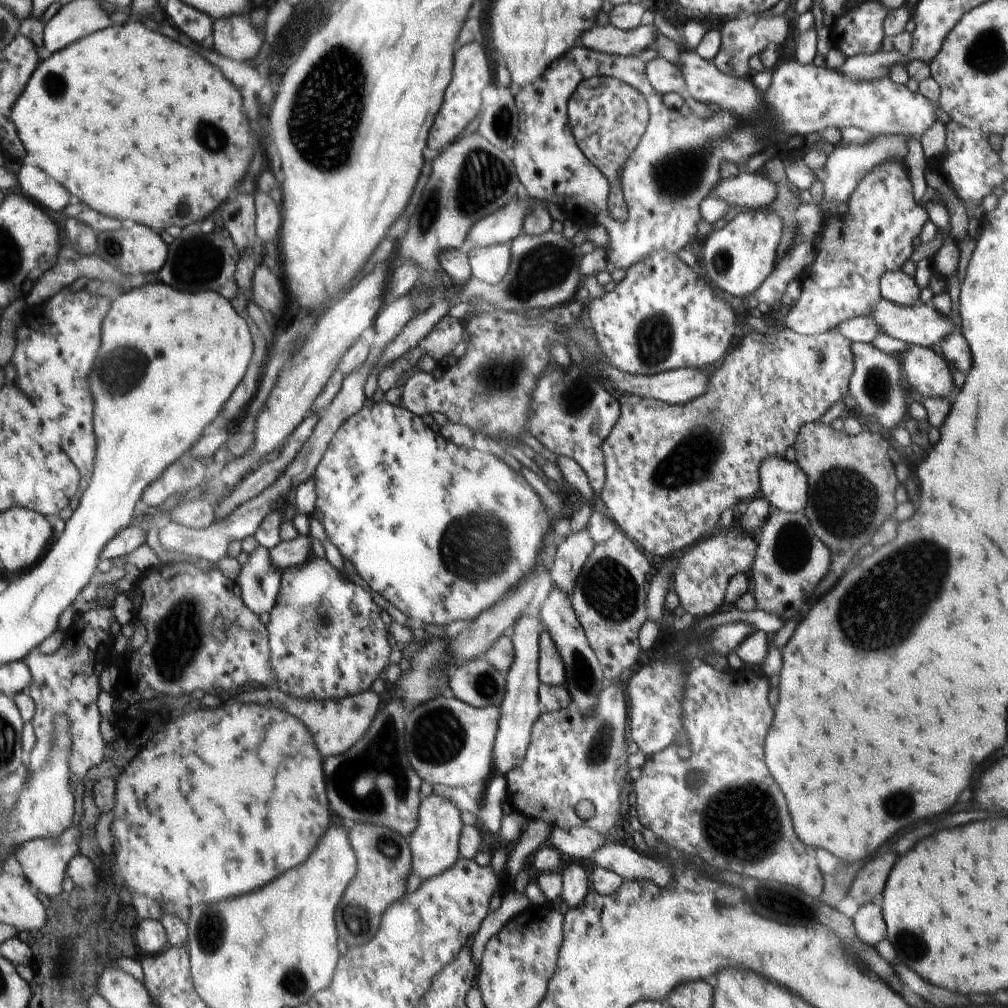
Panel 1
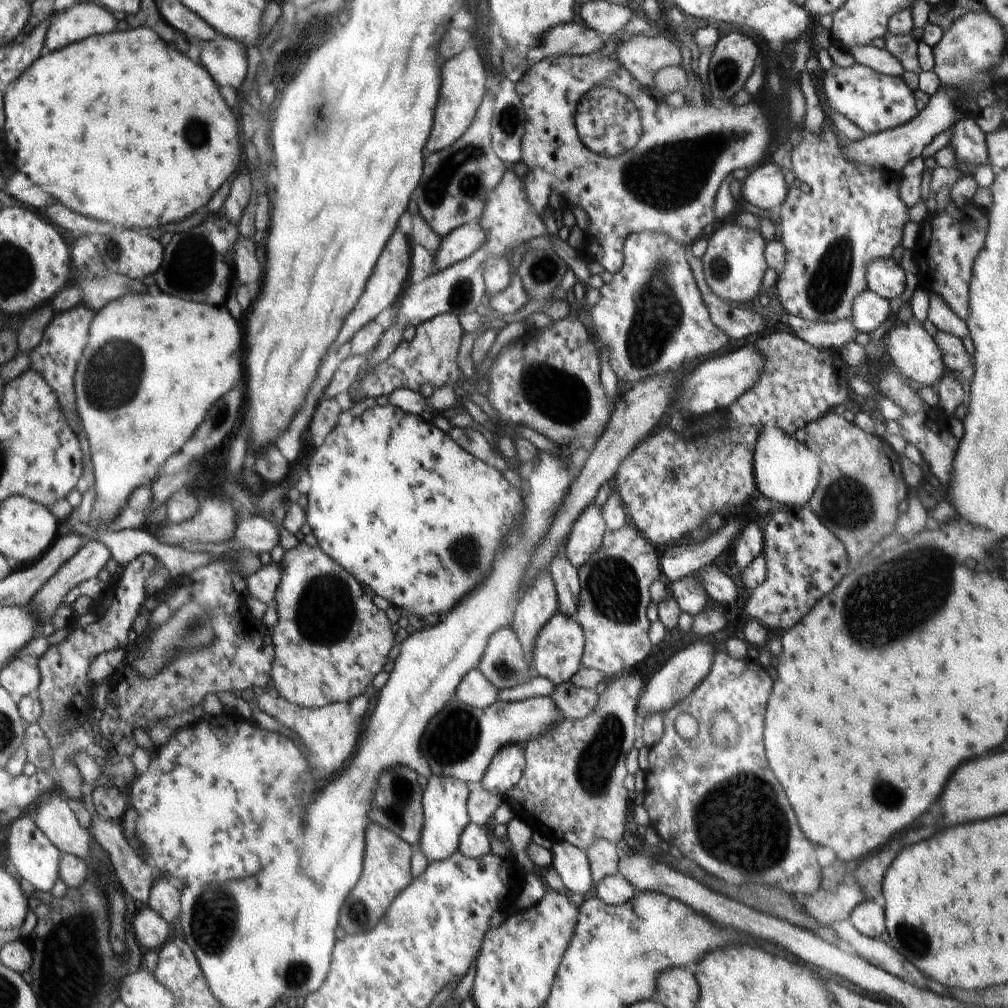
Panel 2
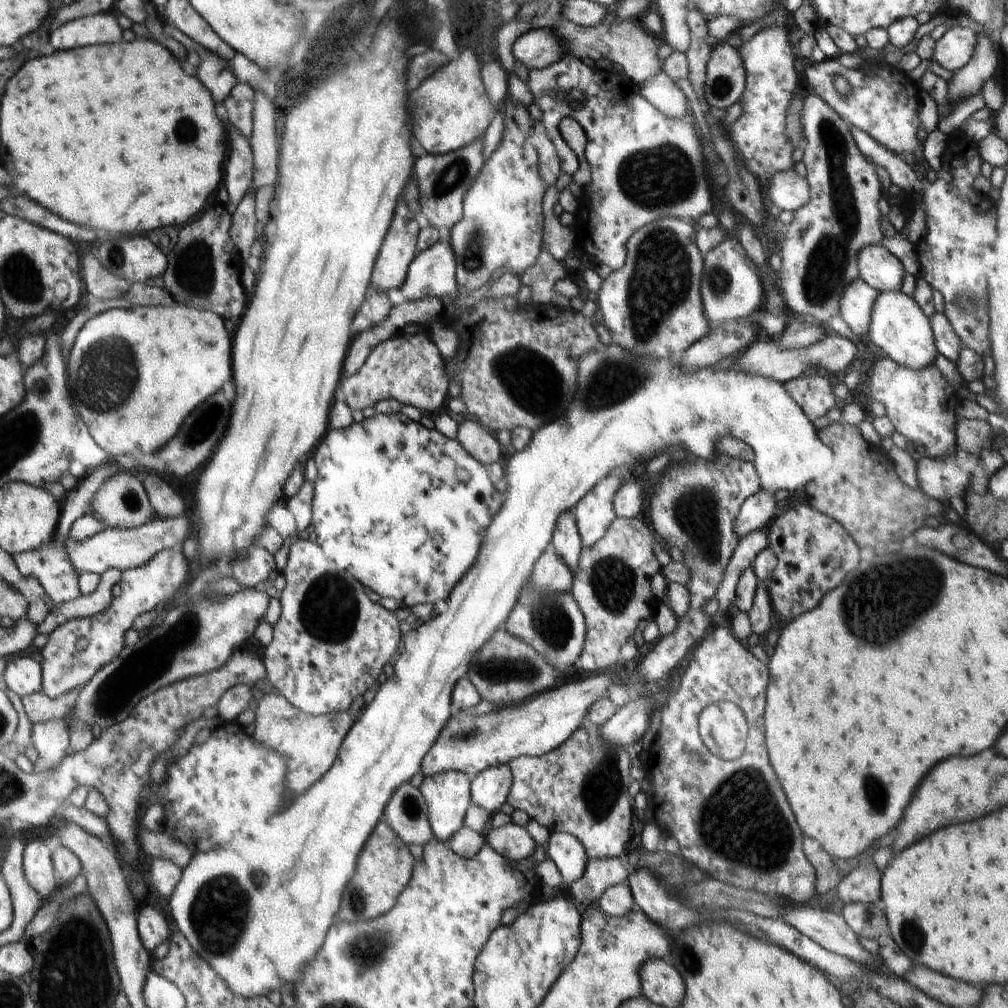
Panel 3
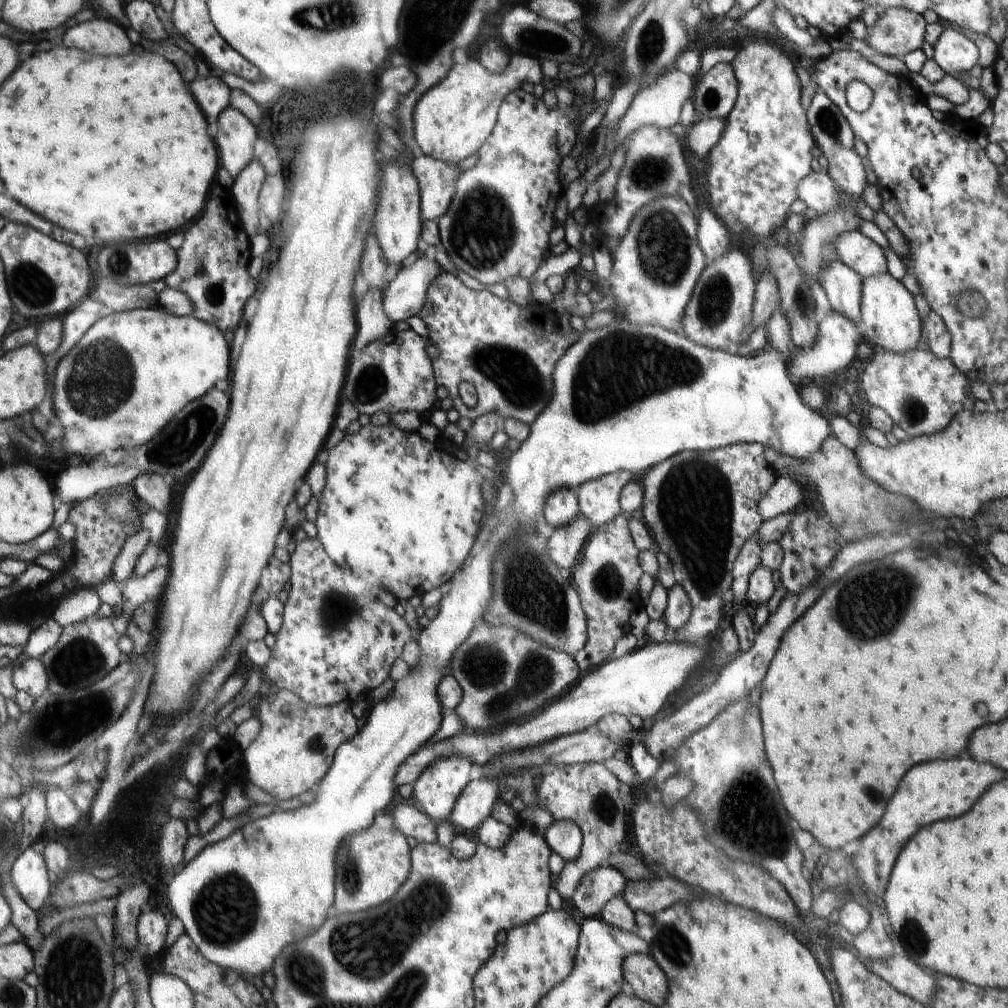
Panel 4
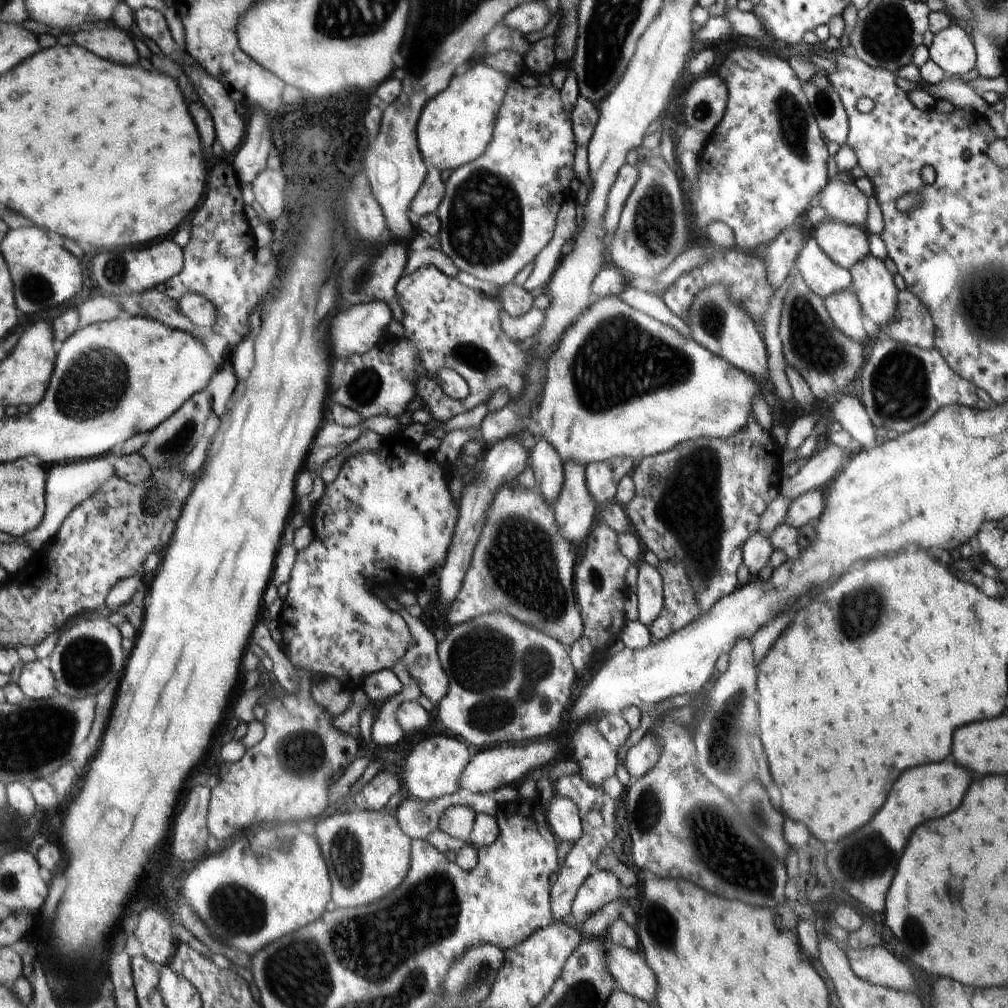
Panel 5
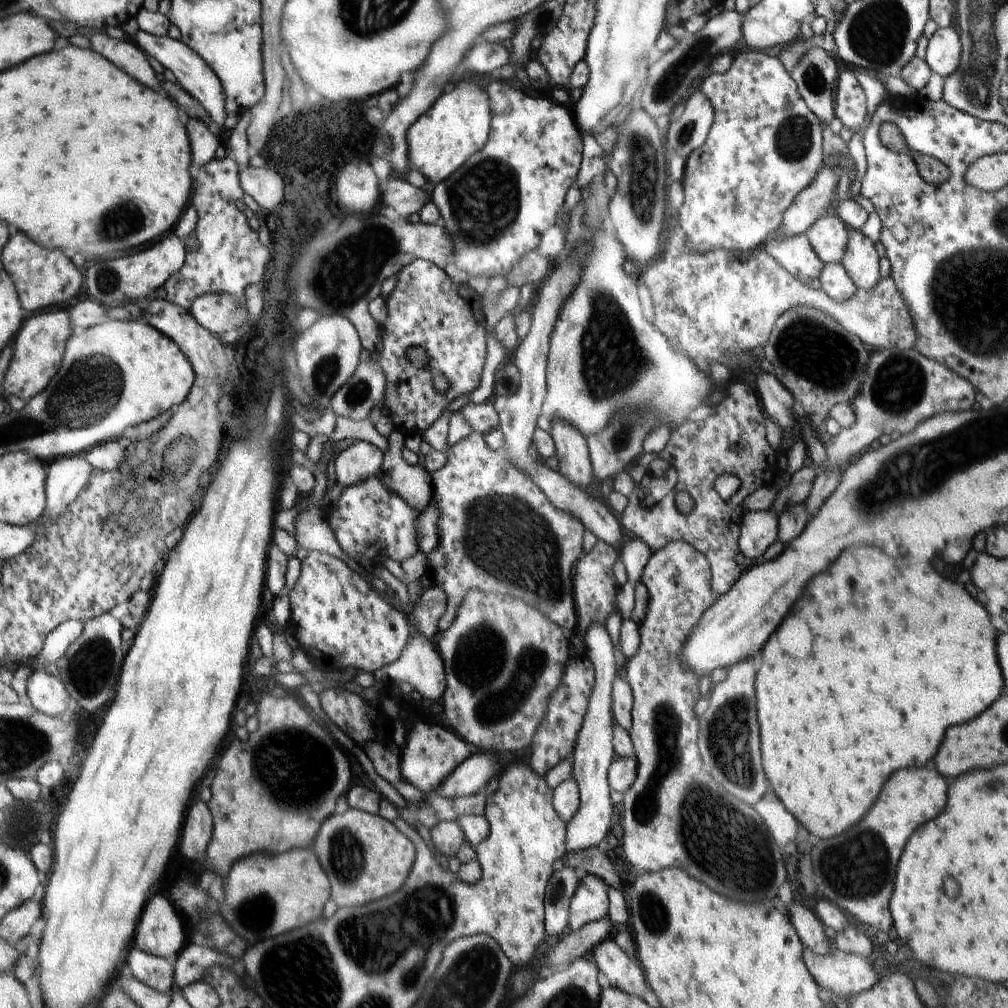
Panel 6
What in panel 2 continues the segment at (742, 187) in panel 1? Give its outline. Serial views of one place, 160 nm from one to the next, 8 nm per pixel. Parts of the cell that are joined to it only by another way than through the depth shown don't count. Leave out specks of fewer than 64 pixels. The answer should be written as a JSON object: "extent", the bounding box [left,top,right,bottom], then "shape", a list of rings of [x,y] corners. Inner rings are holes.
{"extent":[742,162,789,212],"shape":[[[773,162],[758,166],[742,183],[743,198],[762,210],[778,212],[789,191],[783,170]]]}

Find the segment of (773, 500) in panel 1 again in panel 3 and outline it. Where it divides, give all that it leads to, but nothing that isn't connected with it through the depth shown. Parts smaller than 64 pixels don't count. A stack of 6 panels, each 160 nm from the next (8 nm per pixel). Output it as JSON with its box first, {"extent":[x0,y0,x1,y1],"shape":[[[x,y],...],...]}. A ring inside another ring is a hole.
{"extent":[169,341,832,998],"shape":[[[616,341],[609,344],[601,344],[594,350],[584,352],[583,355],[576,360],[576,380],[575,391],[571,403],[566,407],[566,416],[562,415],[556,420],[550,421],[548,424],[543,424],[537,431],[533,432],[531,441],[514,455],[505,459],[503,465],[505,470],[505,479],[507,481],[507,490],[504,493],[504,502],[502,502],[496,515],[493,516],[489,527],[483,534],[483,539],[475,558],[474,564],[466,571],[466,574],[458,581],[458,584],[450,591],[446,598],[448,603],[448,610],[445,613],[438,613],[432,619],[422,621],[420,627],[411,629],[406,634],[401,636],[402,646],[393,660],[394,673],[390,678],[382,678],[380,685],[377,688],[376,695],[372,703],[367,705],[363,714],[360,716],[357,724],[345,736],[344,743],[341,744],[340,754],[337,756],[336,762],[332,766],[332,770],[324,775],[317,783],[314,783],[308,791],[303,792],[294,802],[274,820],[270,820],[270,824],[264,826],[264,830],[260,830],[260,834],[256,834],[252,840],[252,844],[244,844],[240,846],[238,858],[234,858],[234,862],[226,862],[230,858],[222,858],[216,850],[210,852],[198,852],[192,856],[190,864],[184,868],[181,874],[181,881],[174,887],[173,893],[169,898],[170,910],[172,918],[178,926],[178,930],[184,934],[186,940],[192,947],[214,968],[216,972],[226,981],[226,984],[240,996],[247,998],[264,995],[268,990],[275,988],[280,990],[282,982],[296,982],[302,966],[314,958],[314,954],[318,952],[318,948],[322,946],[328,928],[334,922],[334,914],[340,908],[340,900],[342,900],[342,890],[346,883],[354,874],[356,868],[356,859],[360,851],[364,848],[369,836],[377,828],[377,824],[384,814],[386,805],[394,791],[405,782],[408,782],[414,774],[420,772],[420,765],[422,757],[434,746],[440,731],[446,726],[447,721],[451,717],[452,708],[452,689],[454,685],[464,675],[467,674],[470,661],[478,652],[478,649],[494,634],[497,628],[504,626],[509,617],[510,611],[514,608],[518,597],[520,596],[524,583],[529,580],[534,563],[540,555],[550,546],[553,537],[554,525],[556,519],[565,510],[574,509],[578,501],[593,487],[598,481],[606,478],[615,471],[624,470],[625,467],[630,467],[636,462],[636,458],[642,458],[643,461],[649,462],[660,452],[664,452],[670,446],[682,444],[685,450],[690,450],[692,454],[698,459],[708,460],[712,453],[712,436],[721,437],[726,432],[734,438],[744,440],[756,455],[752,464],[755,466],[763,489],[772,491],[773,493],[779,490],[788,490],[789,494],[798,492],[799,488],[805,488],[811,480],[816,480],[818,476],[824,474],[826,468],[832,464],[832,450],[828,446],[824,446],[819,439],[818,430],[814,427],[814,421],[806,416],[806,413],[800,408],[800,405],[790,396],[790,393],[785,387],[785,383],[778,382],[770,377],[754,374],[748,371],[737,371],[732,367],[726,366],[724,370],[718,370],[717,363],[708,365],[699,369],[682,369],[683,366],[679,363],[680,354],[668,353],[661,357],[660,355],[636,355],[630,349],[624,348]]]}

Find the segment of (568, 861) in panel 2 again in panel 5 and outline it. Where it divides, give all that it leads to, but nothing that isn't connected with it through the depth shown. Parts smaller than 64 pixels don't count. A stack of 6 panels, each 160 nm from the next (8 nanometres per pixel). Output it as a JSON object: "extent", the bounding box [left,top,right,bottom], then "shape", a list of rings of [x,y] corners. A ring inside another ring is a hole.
{"extent":[546,795,582,844],"shape":[[[555,795],[546,809],[550,828],[558,841],[574,844],[582,834],[577,802],[567,796]]]}

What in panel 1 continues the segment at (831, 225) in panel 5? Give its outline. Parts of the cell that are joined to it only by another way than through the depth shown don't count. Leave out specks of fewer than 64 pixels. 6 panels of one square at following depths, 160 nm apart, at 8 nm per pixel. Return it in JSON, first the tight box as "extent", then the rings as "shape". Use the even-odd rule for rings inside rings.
{"extent":[880,270,921,307],"shape":[[[901,270],[885,272],[880,277],[880,294],[882,299],[903,307],[912,307],[920,302],[921,290],[914,278]]]}

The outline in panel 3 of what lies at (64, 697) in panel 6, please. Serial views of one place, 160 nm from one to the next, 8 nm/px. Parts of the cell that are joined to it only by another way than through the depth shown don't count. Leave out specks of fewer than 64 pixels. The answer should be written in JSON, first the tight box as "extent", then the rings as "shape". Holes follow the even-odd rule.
{"extent":[1,656,42,696],"shape":[[[14,656],[8,662],[1,684],[4,688],[13,690],[18,696],[30,693],[40,693],[42,686],[42,669],[38,659],[30,656]]]}

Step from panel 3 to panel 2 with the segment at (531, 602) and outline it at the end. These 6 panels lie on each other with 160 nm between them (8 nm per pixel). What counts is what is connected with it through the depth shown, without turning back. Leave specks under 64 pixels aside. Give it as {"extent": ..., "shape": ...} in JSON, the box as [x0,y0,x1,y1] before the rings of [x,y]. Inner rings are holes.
{"extent":[531,611,584,685],"shape":[[[558,611],[542,625],[534,637],[533,649],[531,650],[531,664],[534,674],[548,678],[555,685],[570,681],[580,668],[584,645],[584,631],[575,615]]]}

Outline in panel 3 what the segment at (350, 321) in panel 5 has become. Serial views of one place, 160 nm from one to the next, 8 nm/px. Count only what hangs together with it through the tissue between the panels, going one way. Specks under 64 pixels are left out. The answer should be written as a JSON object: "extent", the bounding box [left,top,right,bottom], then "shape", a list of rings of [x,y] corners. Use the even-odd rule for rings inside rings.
{"extent":[399,230,458,301],"shape":[[[440,230],[438,242],[417,253],[409,264],[406,280],[399,289],[408,301],[419,301],[425,297],[458,298],[456,265],[449,232]]]}

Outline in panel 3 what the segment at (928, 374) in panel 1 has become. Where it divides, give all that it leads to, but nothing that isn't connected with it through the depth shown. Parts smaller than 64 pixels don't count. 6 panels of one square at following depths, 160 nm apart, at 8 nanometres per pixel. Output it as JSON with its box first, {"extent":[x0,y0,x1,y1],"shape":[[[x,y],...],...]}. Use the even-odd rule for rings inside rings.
{"extent":[867,291,937,370],"shape":[[[880,291],[873,302],[867,339],[895,363],[918,370],[934,363],[937,348],[929,318],[914,298],[902,291]]]}

